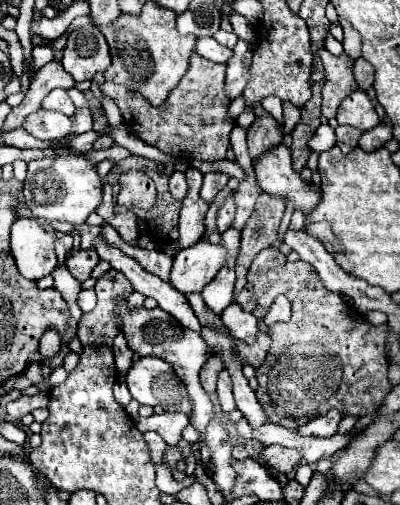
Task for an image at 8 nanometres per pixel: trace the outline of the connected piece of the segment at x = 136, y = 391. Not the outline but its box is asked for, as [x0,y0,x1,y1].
[125,357,191,411]

